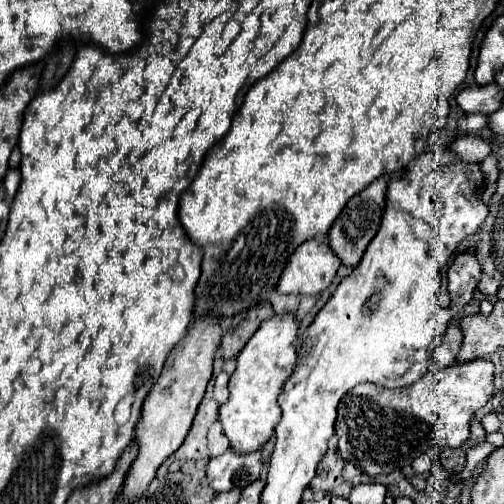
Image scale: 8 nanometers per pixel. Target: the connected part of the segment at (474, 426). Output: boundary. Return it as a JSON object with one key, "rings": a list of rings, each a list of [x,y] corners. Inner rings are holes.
{"rings":[[[472,420],[472,424],[470,424],[470,438],[468,438],[468,444],[472,446],[472,444],[478,444],[478,442],[484,442],[484,428],[482,428],[482,424],[478,422],[478,420]]]}

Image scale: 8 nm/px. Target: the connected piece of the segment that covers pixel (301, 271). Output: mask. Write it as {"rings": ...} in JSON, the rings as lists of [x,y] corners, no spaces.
{"rings":[[[306,240],[290,256],[280,282],[282,294],[320,294],[328,288],[338,272],[340,258],[326,242]]]}

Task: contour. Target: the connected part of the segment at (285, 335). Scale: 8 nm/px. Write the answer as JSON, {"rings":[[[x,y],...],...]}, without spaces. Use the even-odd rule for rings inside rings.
{"rings":[[[288,312],[274,314],[268,318],[268,322],[264,322],[264,326],[260,326],[260,330],[248,340],[248,346],[244,346],[244,350],[238,354],[238,366],[228,382],[228,402],[218,410],[224,436],[230,440],[230,448],[238,454],[252,454],[260,450],[280,422],[282,410],[276,398],[296,364],[296,336],[298,324],[294,316]]]}

